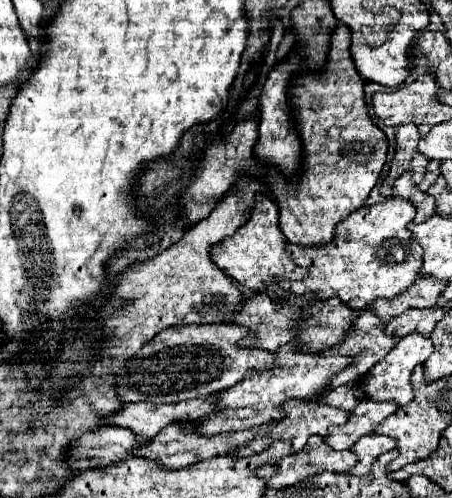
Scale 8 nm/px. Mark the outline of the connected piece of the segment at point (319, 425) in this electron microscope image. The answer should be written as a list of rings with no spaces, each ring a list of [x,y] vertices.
[[[290,399],[284,403],[284,411],[286,411],[286,417],[280,419],[280,421],[274,421],[274,429],[270,433],[262,433],[258,435],[256,439],[243,445],[238,451],[240,455],[244,451],[245,454],[262,452],[267,449],[276,439],[283,441],[290,441],[295,452],[302,451],[306,440],[311,435],[322,435],[322,437],[328,437],[330,431],[328,427],[330,425],[344,425],[348,419],[350,419],[350,413],[340,409],[340,407],[332,407],[332,405],[326,405],[326,403],[320,403],[320,401],[304,401],[304,399]]]

